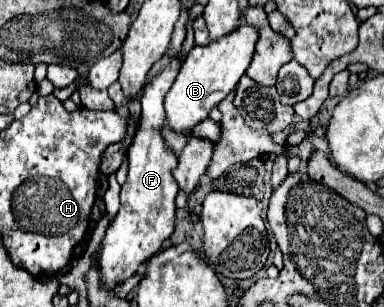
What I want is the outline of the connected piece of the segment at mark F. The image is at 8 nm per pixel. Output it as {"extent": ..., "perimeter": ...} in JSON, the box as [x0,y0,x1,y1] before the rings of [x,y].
{"extent":[97,57,179,289],"perimeter":[[[175,57],[163,73],[145,85],[145,93],[141,97],[143,113],[129,147],[129,175],[121,187],[121,207],[115,219],[109,223],[97,255],[97,271],[105,289],[115,289],[119,283],[135,275],[141,263],[161,249],[163,241],[173,233],[175,227],[175,197],[179,193],[179,185],[173,181],[173,169],[177,167],[177,157],[165,145],[161,127],[165,123],[163,97],[171,89],[177,71],[179,61]]]}

